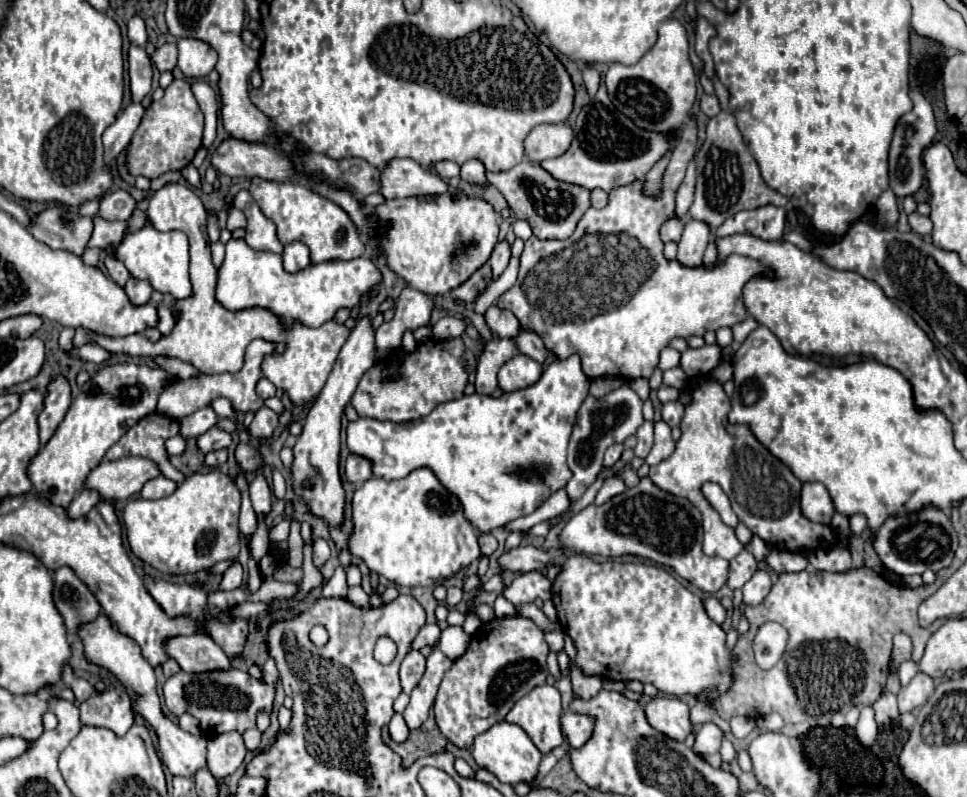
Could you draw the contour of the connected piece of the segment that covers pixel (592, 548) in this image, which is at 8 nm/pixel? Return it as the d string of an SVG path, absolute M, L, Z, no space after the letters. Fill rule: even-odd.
M648 477L624 493L612 497L608 503L596 507L588 505L576 513L560 535L560 541L584 555L620 557L638 555L654 563L672 567L682 579L690 581L702 591L714 593L728 581L728 561L708 557L702 551L702 517L700 511L684 497L670 495L656 487Z

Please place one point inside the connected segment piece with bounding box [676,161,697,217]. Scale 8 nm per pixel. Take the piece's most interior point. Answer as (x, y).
(685, 194)

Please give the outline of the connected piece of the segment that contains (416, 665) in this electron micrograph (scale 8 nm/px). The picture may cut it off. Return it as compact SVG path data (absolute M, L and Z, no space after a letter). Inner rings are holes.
M410 651L400 667L400 681L402 681L404 693L408 693L408 695L412 693L412 689L418 685L418 681L424 675L424 669L426 669L426 659L422 657L422 653Z

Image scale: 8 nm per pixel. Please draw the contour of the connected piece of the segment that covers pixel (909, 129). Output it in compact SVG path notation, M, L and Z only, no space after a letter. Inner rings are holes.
M910 91L910 99L914 103L912 111L904 113L900 121L896 123L892 145L890 145L890 189L896 193L896 197L906 197L912 195L920 189L924 181L924 171L922 171L922 151L932 143L936 135L936 121L932 113L932 105L924 99L920 91Z

